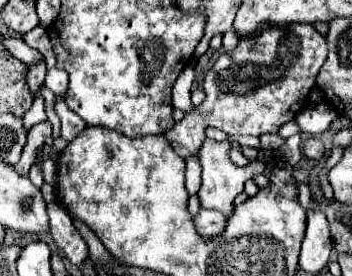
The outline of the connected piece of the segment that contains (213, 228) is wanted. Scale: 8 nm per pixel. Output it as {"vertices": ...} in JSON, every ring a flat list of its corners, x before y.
{"vertices":[[201,208,201,212,195,216,195,228,205,238,213,238,215,234,219,234,225,228,225,224,227,224,227,218,219,210]]}

